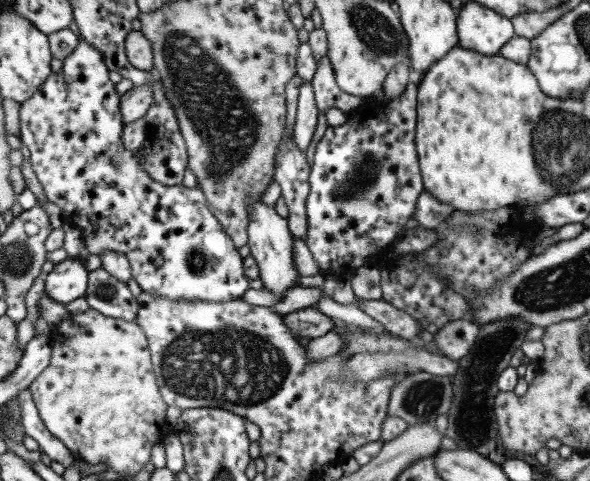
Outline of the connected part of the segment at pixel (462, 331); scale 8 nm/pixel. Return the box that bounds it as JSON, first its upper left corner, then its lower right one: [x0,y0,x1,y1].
[432,318,479,360]

